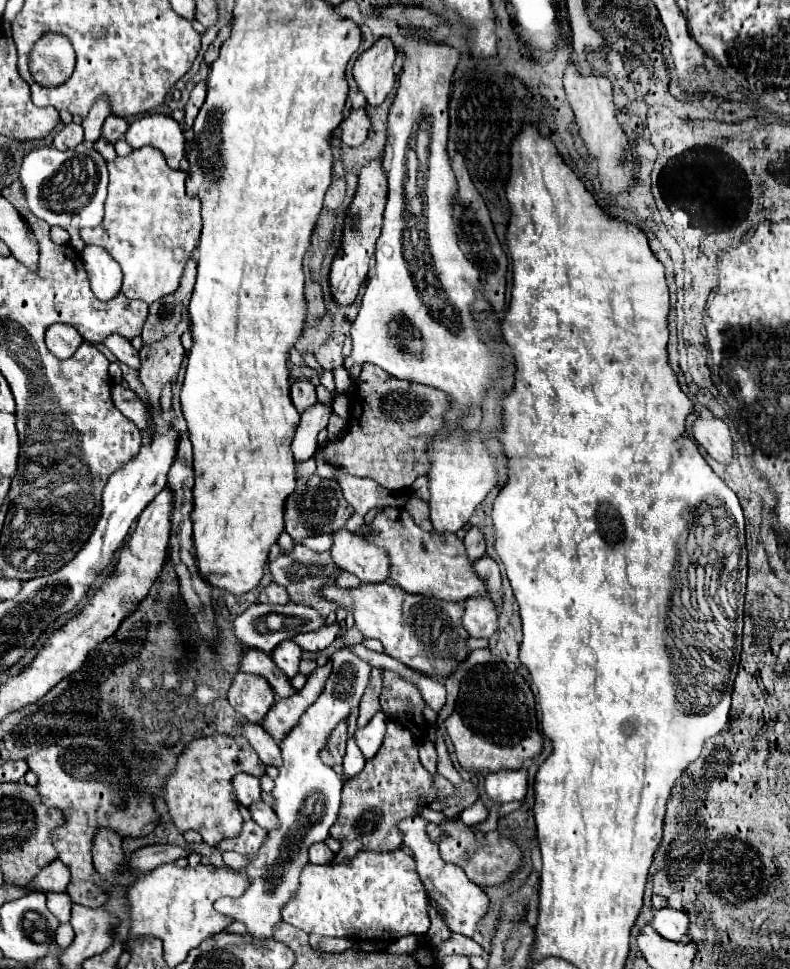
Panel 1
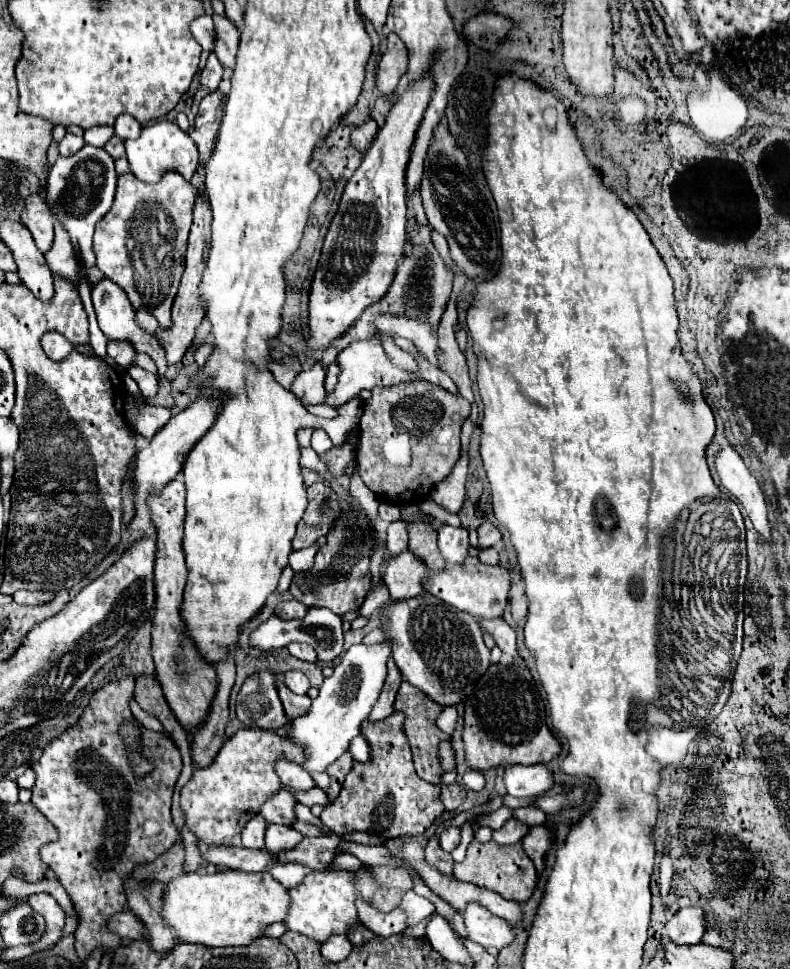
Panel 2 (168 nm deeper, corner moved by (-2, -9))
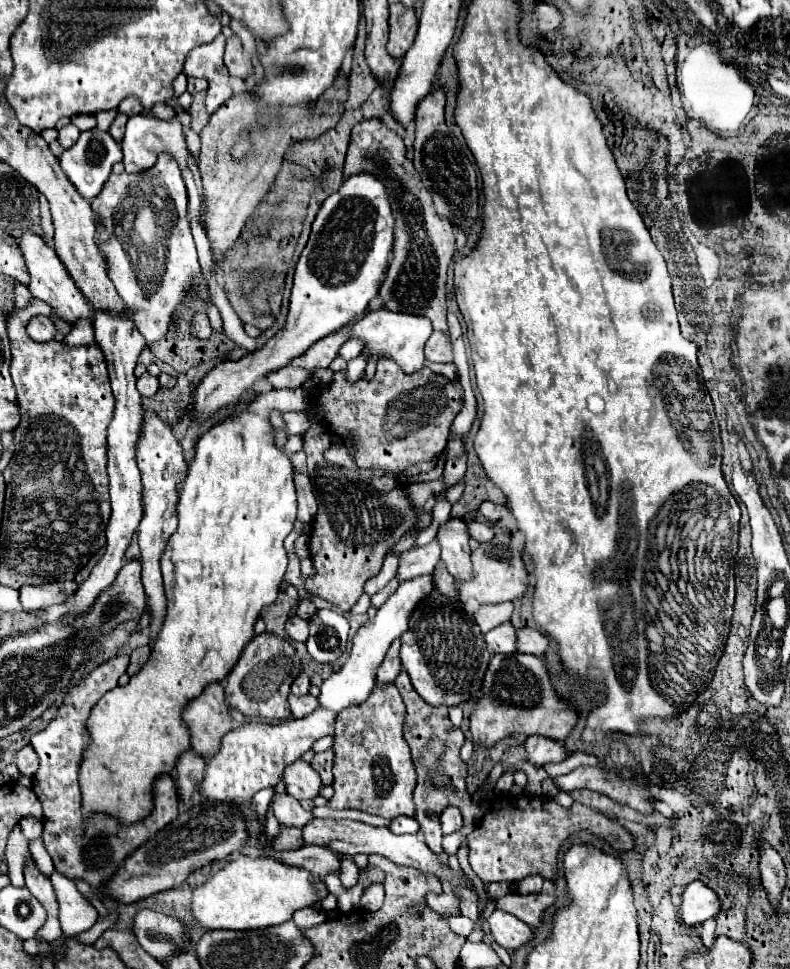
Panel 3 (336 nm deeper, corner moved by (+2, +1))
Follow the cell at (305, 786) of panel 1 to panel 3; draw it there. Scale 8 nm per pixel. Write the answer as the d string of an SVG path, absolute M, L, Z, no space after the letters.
M420 576L416 580L408 580L404 584L398 586L398 590L388 598L388 602L378 608L376 616L370 618L354 636L352 640L352 652L348 656L348 660L342 664L342 668L338 672L334 672L328 680L324 680L324 684L320 686L320 694L318 694L318 704L324 710L332 710L334 714L338 714L340 710L348 708L348 706L356 706L368 700L368 696L374 690L376 684L376 672L386 656L388 646L402 636L402 632L408 630L408 616L412 612L412 608L416 608L416 604L428 596L428 592L432 592L432 576Z

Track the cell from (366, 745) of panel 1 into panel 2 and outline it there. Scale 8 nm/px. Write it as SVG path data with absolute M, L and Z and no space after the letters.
M356 736L356 738L350 742L348 752L352 754L352 758L354 758L356 762L366 762L366 756L368 756L366 740L364 740L364 738L360 738L360 736Z

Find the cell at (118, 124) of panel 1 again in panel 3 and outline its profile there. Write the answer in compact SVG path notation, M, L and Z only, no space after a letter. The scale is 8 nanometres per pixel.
M128 98L124 100L120 106L118 106L118 114L126 114L126 116L134 116L134 114L140 114L142 112L142 104L134 98Z

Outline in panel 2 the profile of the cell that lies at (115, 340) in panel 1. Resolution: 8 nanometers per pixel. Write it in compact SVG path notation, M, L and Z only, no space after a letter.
M132 366L130 376L138 382L140 392L142 392L144 398L154 398L156 396L156 392L158 392L158 376L142 370L140 366Z

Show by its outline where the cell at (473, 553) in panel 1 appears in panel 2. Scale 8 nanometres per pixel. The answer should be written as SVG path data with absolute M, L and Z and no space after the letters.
M484 522L478 528L478 536L480 536L480 548L490 548L496 542L500 542L500 538L502 538L500 530L494 524L490 524L490 522Z

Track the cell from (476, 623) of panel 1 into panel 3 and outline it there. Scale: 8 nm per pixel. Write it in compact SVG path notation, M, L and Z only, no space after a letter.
M518 628L516 630L516 646L518 646L518 652L540 656L548 646L548 638L544 634L540 634L538 630Z

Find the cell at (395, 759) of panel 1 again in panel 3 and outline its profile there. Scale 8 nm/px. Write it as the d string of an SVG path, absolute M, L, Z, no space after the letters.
M394 684L388 688L374 688L372 696L356 708L346 708L336 718L334 732L334 796L328 800L328 808L334 810L362 810L382 818L396 818L400 814L414 818L414 786L416 770L410 756L410 746L404 740L406 708L402 696Z

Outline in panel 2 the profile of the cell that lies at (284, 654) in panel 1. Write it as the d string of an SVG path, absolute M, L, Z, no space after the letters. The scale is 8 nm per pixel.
M296 670L284 674L284 684L286 684L294 694L302 694L302 696L304 696L304 694L308 692L308 688L310 688L308 678L306 678L302 672L296 672Z

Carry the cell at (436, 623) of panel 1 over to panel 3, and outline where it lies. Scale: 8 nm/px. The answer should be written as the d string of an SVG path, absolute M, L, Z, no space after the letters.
M434 590L410 614L408 630L400 636L400 660L416 692L434 706L456 706L478 696L490 652L470 614L456 602Z

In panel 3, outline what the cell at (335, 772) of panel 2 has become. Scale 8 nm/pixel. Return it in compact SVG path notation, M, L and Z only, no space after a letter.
M328 750L328 752L318 752L314 754L314 760L310 764L322 778L322 784L332 784L332 766L334 766L334 752Z

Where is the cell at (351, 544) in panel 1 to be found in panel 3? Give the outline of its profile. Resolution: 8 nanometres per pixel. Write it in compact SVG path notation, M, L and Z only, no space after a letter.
M434 540L434 542L426 544L426 546L412 548L412 550L404 552L404 554L400 556L400 562L398 562L396 578L398 578L398 582L402 584L402 582L406 582L406 580L432 574L438 562L440 562L440 546L438 546L436 540Z

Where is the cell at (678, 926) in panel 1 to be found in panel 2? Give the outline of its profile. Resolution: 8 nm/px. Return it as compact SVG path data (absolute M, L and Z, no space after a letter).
M700 906L680 908L668 922L666 932L674 944L698 944L706 932L706 914Z

